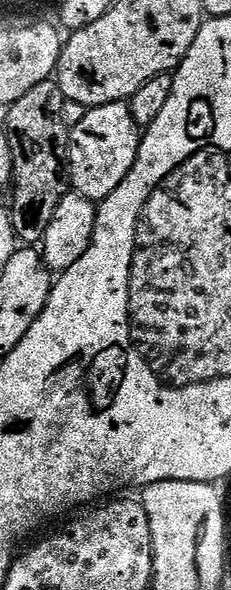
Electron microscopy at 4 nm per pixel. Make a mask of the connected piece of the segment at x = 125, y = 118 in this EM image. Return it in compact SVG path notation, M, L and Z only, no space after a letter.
M125 101L87 109L82 122L71 128L68 134L66 167L71 191L93 202L114 194L138 158L141 139L142 130L134 122Z

